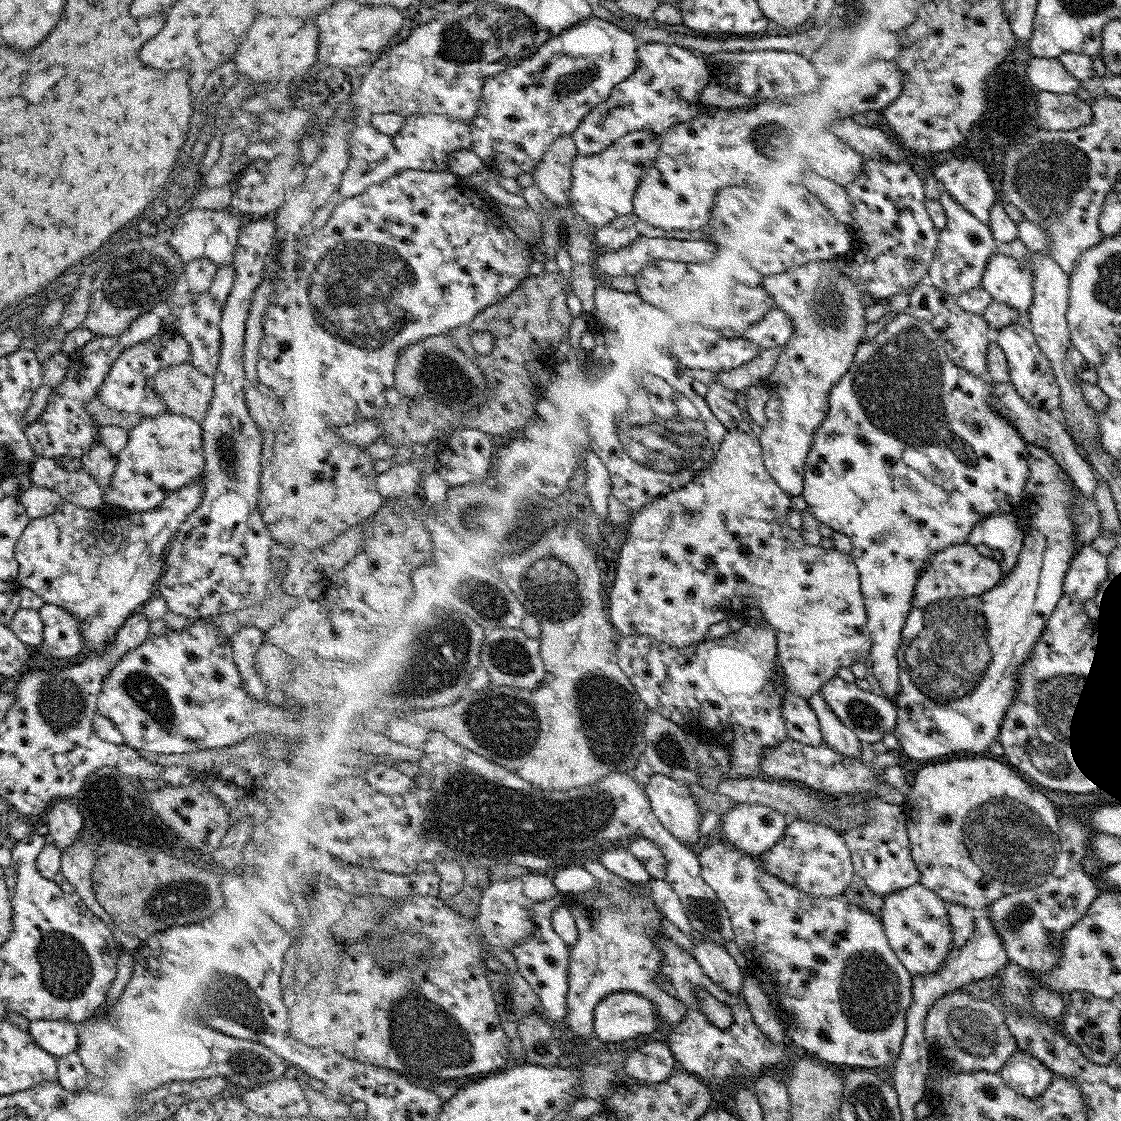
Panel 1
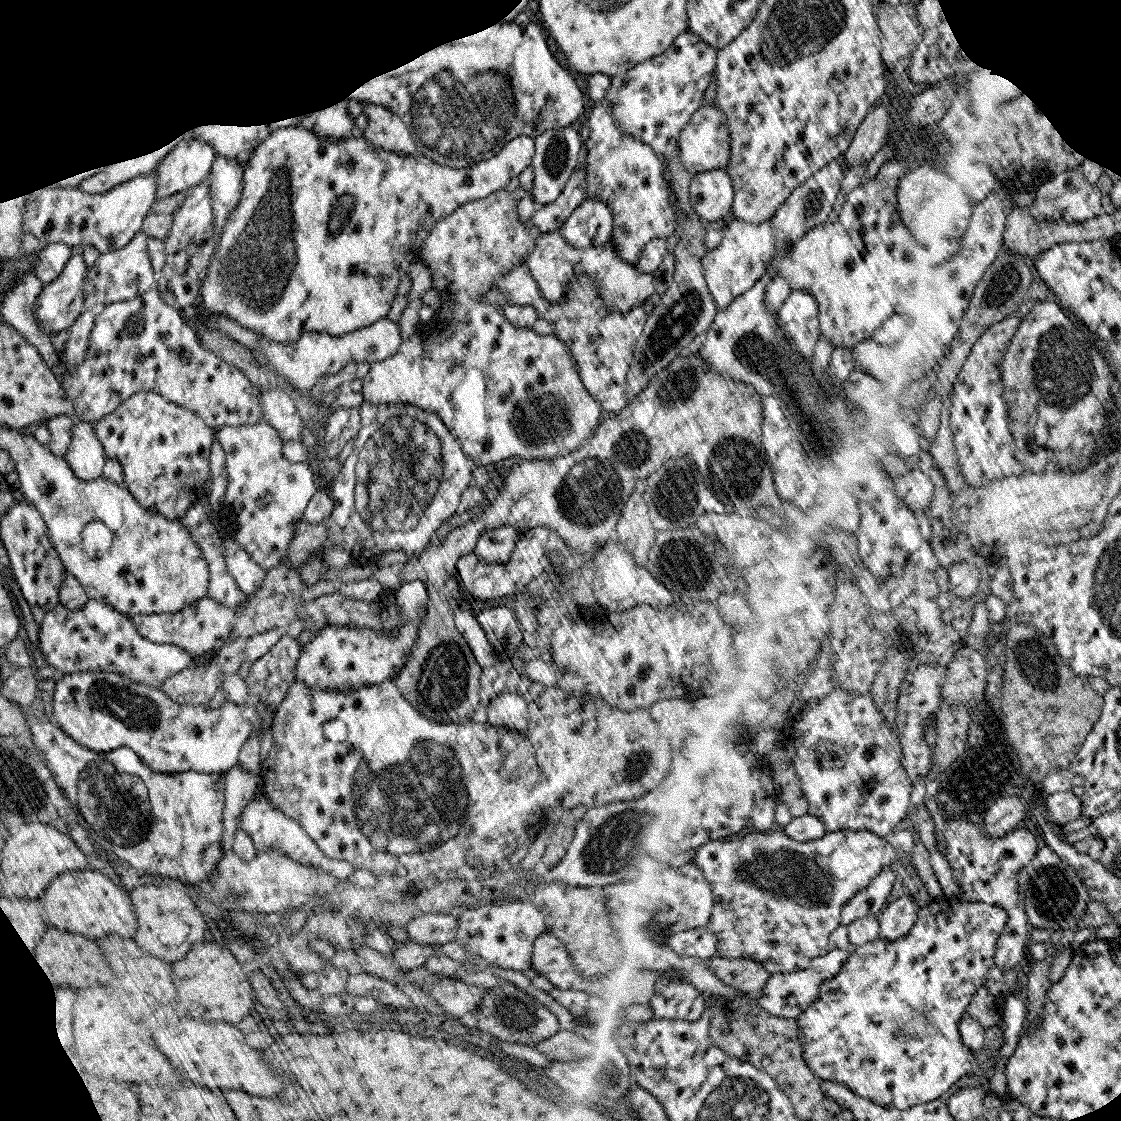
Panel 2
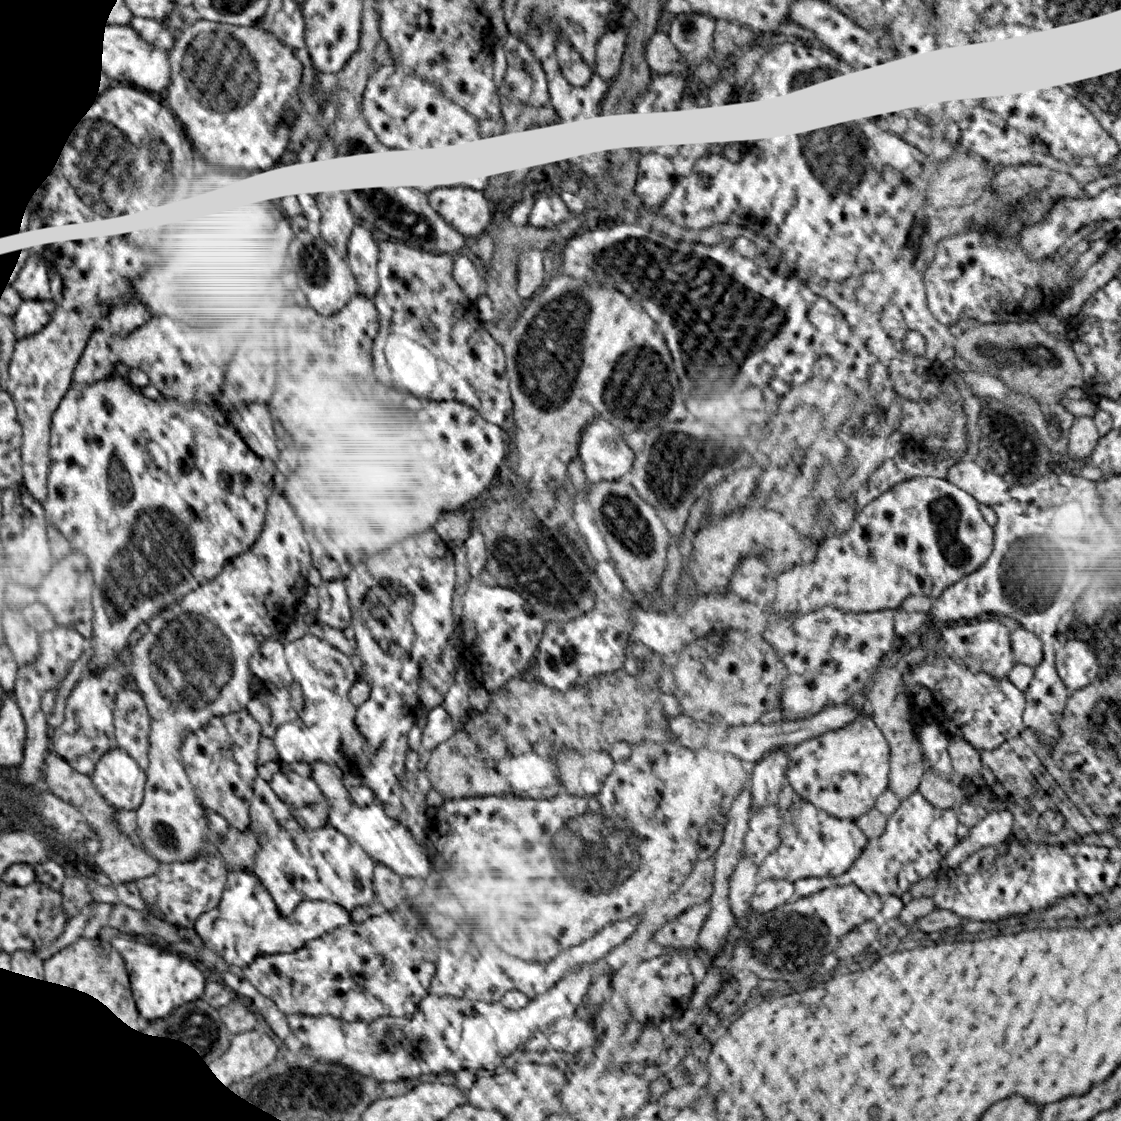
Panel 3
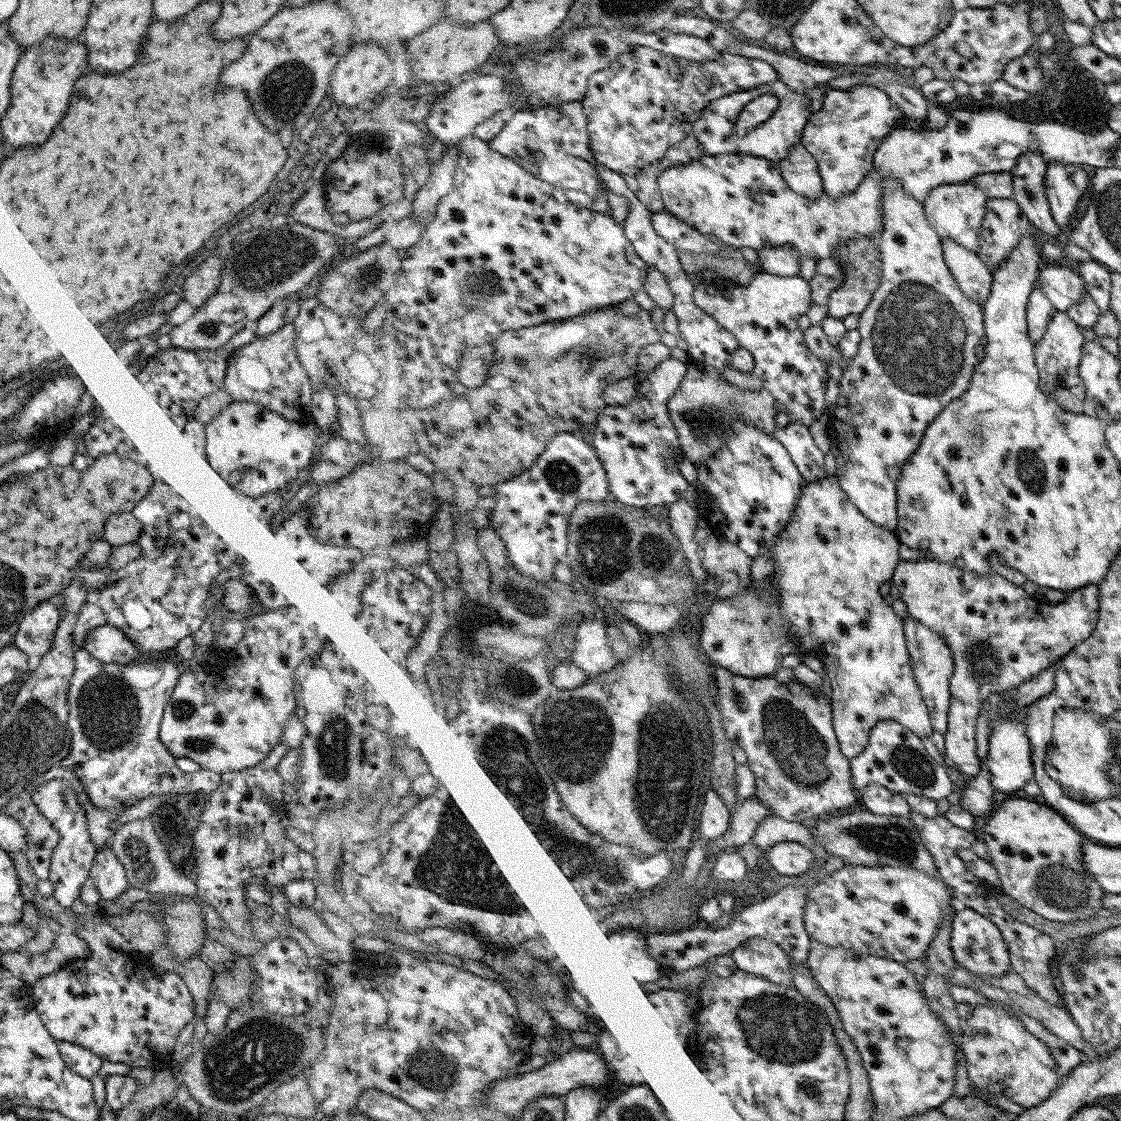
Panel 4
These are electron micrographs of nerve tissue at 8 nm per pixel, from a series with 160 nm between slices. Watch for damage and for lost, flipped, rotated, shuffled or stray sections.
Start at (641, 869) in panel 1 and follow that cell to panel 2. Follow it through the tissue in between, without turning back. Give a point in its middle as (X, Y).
(798, 316)

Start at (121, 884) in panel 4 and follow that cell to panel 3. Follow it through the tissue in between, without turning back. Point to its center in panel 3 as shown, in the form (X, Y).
(1082, 440)

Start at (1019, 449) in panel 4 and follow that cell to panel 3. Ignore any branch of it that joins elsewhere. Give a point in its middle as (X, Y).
(146, 541)

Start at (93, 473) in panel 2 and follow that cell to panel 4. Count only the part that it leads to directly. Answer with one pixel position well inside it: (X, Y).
(956, 212)

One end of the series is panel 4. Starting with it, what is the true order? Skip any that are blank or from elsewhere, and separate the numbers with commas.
4, 3, 1, 2

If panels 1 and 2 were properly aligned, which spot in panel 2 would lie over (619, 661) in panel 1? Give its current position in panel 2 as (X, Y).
(627, 399)

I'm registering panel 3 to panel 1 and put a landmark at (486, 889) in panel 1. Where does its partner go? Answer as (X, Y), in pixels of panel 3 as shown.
(721, 241)

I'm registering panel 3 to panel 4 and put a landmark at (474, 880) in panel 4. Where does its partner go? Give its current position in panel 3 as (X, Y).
(737, 300)

